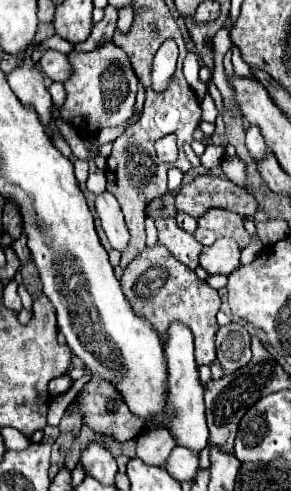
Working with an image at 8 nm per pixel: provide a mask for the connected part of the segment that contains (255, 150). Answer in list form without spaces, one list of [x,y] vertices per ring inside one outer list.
[[[250,125],[248,133],[246,133],[246,147],[248,147],[248,153],[250,153],[254,163],[262,161],[262,157],[266,157],[266,153],[268,153],[266,141],[264,141],[260,129],[256,129],[256,125]]]

